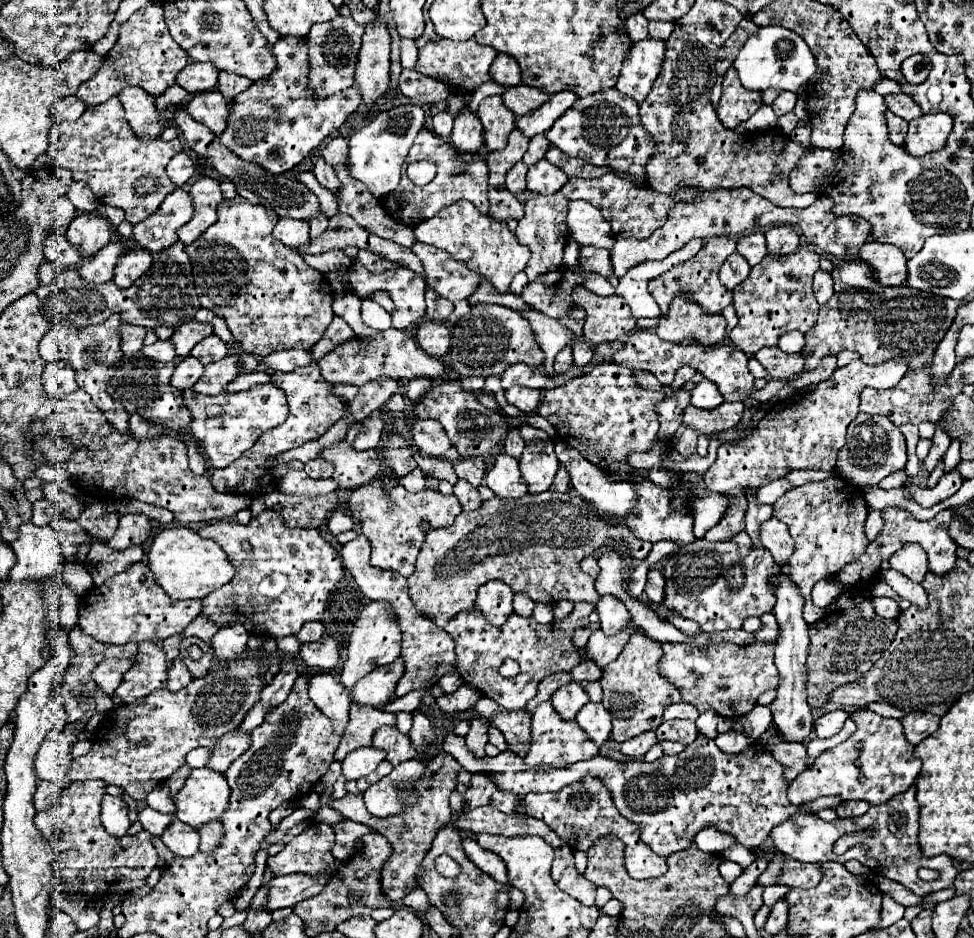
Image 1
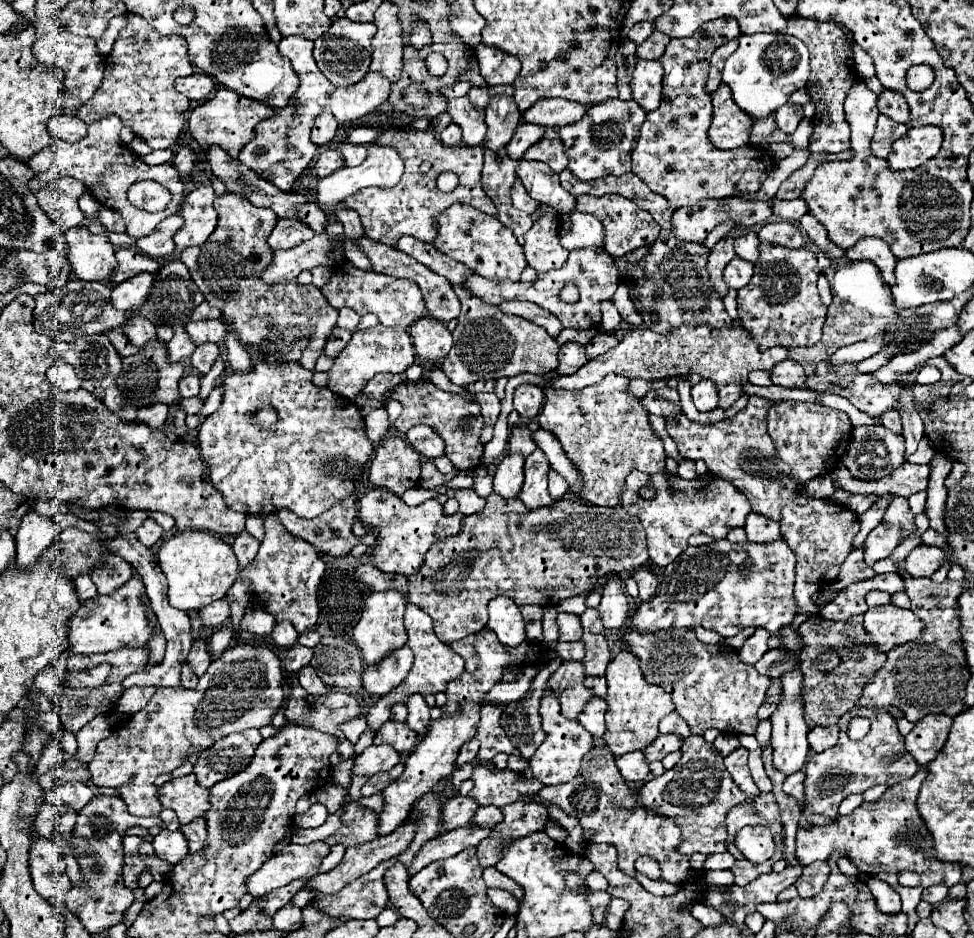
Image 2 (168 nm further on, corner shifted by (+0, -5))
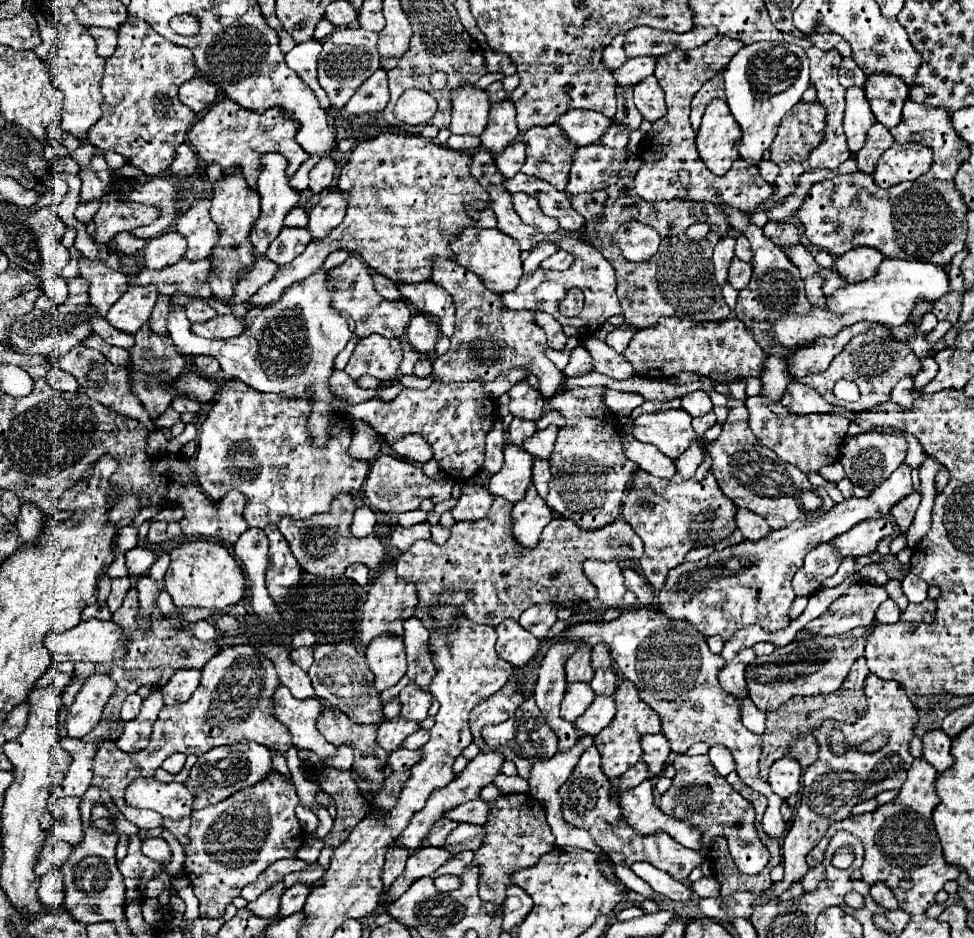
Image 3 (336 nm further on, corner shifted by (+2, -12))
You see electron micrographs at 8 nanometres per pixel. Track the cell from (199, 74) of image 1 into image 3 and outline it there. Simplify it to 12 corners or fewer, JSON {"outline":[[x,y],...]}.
{"outline":[[193,77],[179,89],[179,99],[195,113],[217,97],[205,77]]}

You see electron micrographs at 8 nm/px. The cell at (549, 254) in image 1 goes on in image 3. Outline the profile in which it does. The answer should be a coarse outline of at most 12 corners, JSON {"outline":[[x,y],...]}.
{"outline":[[559,250],[541,263],[543,269],[569,269],[573,255]]}

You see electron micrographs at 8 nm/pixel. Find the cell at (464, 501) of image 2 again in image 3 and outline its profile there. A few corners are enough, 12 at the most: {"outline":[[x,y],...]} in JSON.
{"outline":[[461,483],[461,497],[451,509],[455,521],[487,515],[493,495],[487,487]]}

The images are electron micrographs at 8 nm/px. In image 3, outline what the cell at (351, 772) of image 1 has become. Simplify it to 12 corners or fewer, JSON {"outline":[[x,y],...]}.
{"outline":[[397,749],[389,755],[393,771],[407,771],[421,751]]}

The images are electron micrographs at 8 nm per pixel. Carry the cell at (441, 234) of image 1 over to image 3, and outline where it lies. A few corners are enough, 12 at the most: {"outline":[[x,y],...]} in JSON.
{"outline":[[463,229],[455,263],[493,293],[521,279],[519,243],[499,229]]}

